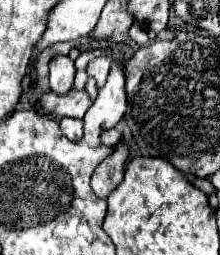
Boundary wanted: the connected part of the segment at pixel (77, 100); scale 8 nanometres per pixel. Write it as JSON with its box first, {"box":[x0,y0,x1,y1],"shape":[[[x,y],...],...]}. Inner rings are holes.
{"box":[36,88,92,120],"shape":[[[72,88],[68,94],[58,96],[52,92],[46,92],[38,102],[36,108],[42,114],[48,114],[56,120],[62,120],[64,116],[72,116],[72,118],[84,118],[86,110],[92,106],[86,90],[76,90]]]}

